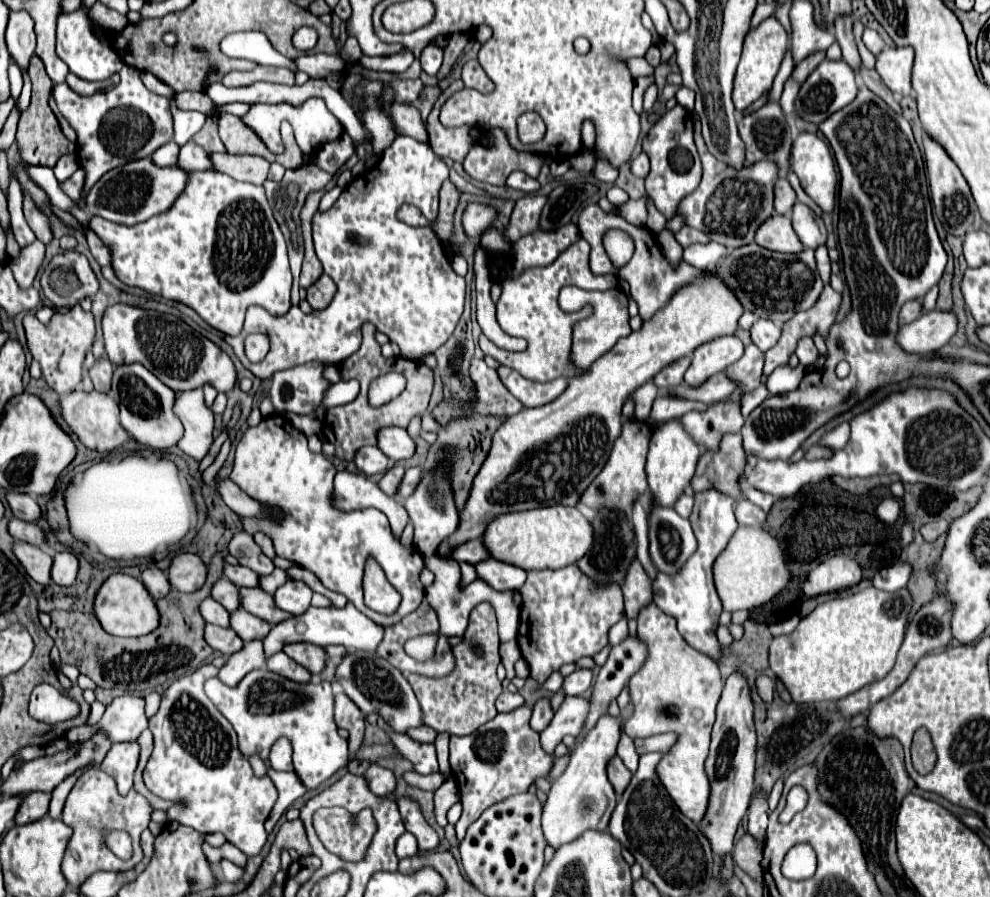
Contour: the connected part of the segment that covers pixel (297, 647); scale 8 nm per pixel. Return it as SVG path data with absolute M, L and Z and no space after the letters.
M290 643L284 647L284 653L302 667L306 667L310 673L320 673L326 663L324 649L312 643Z

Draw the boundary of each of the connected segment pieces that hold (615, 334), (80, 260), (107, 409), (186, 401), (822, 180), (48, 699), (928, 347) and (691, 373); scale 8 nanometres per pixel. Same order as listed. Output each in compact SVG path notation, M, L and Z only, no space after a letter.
M564 287L560 291L560 309L564 311L580 311L584 305L592 305L592 315L574 325L574 341L572 341L572 361L578 367L590 367L598 357L608 353L618 339L628 337L632 333L628 325L628 297L620 289L610 291L584 291L578 287Z
M64 251L54 255L40 273L44 297L52 307L74 307L84 297L94 297L98 281L88 265L88 259L78 251Z
M72 391L70 395L60 397L58 405L60 405L62 419L68 423L68 427L78 437L78 441L84 443L84 447L88 447L88 449L102 451L102 453L114 451L128 439L128 433L124 431L124 427L120 427L120 421L118 421L118 403L106 393Z
M202 389L178 393L174 411L180 417L180 421L184 423L184 437L180 439L178 447L186 455L190 455L198 461L204 459L214 441L214 437L212 437L214 413L204 405Z
M798 133L798 137L792 143L792 171L800 179L804 193L824 213L830 213L834 209L836 187L838 187L838 173L836 173L836 163L834 163L834 157L830 153L830 147L820 137L816 137L814 133Z
M40 683L34 687L34 691L30 695L30 711L28 713L36 721L56 725L60 721L78 717L80 705L72 697L58 691L56 687L52 687L48 683Z
M928 311L920 319L902 325L898 345L908 353L932 353L948 345L958 331L958 319L952 311Z
M736 335L716 337L704 345L700 345L692 353L692 365L684 373L684 383L698 387L710 375L724 371L728 365L738 361L744 353L744 345Z

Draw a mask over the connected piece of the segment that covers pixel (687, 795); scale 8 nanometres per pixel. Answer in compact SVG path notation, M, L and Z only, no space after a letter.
M654 603L640 609L638 633L640 639L646 641L650 655L644 667L630 679L632 713L624 723L624 731L630 737L650 737L660 733L678 735L676 743L662 755L656 773L678 809L696 823L704 817L710 797L704 761L708 757L710 731L724 683L716 663L692 649L684 637L680 637L676 621L662 613Z

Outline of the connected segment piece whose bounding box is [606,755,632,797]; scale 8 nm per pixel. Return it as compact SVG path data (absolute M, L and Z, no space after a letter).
M618 755L612 757L612 761L608 761L608 769L606 769L606 773L608 773L608 781L612 783L616 795L620 797L620 795L624 793L624 789L628 787L630 779L632 779L632 773L624 767L624 763L622 763L622 759L620 759Z

